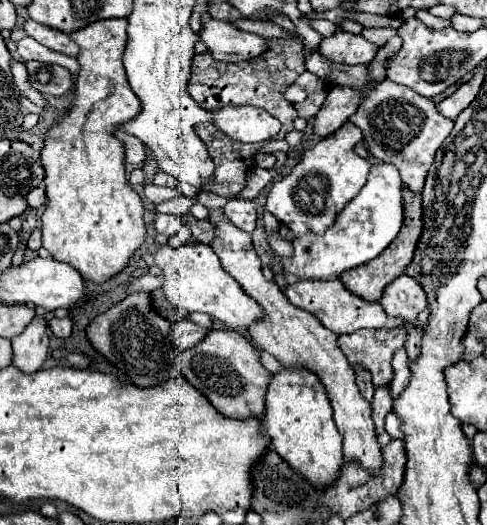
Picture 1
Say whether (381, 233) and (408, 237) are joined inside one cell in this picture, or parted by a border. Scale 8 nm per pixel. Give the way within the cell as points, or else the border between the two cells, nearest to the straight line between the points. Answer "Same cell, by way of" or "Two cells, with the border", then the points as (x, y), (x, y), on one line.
Two cells, with the border (339, 278), (344, 271), (359, 267), (381, 255), (382, 251), (385, 251), (386, 247), (389, 247), (390, 243), (397, 238), (403, 223), (403, 188)

